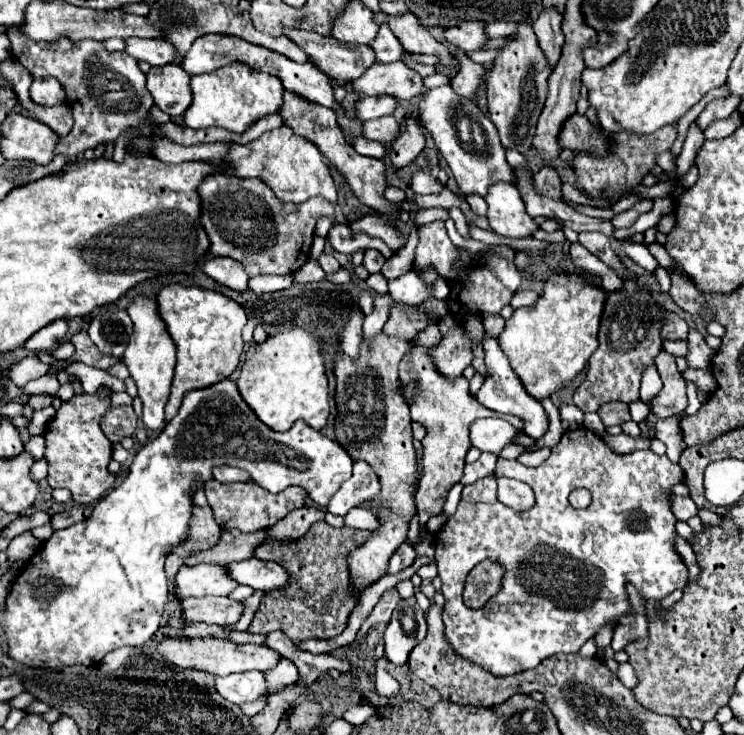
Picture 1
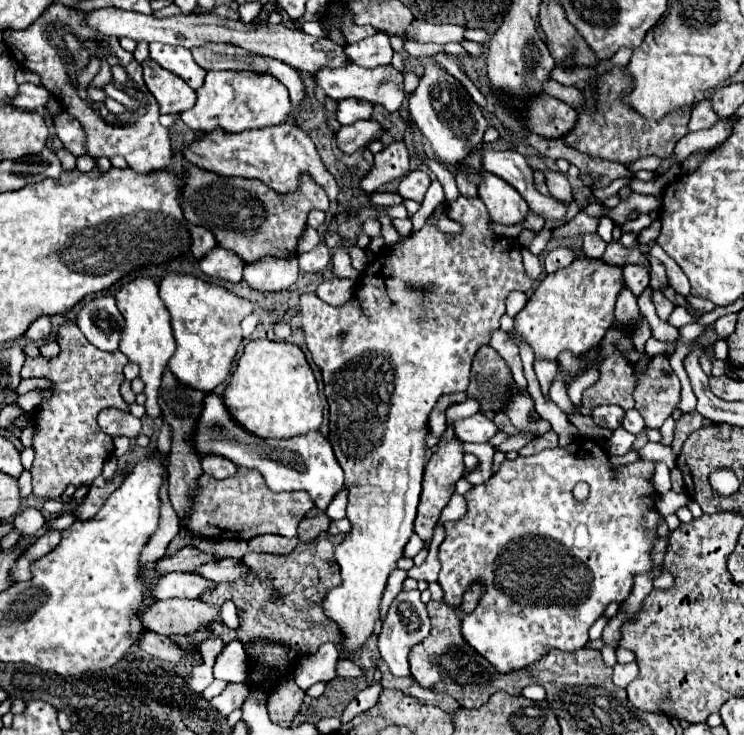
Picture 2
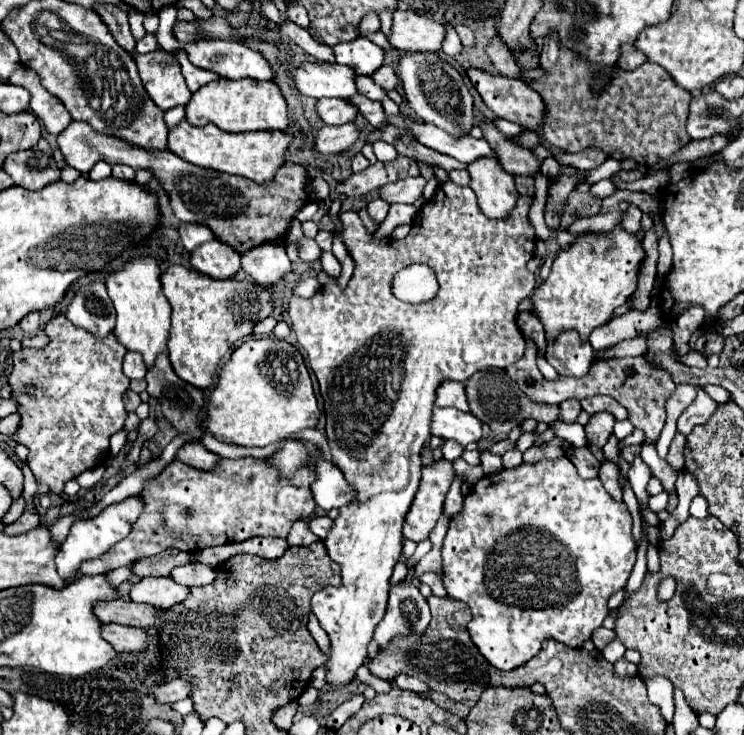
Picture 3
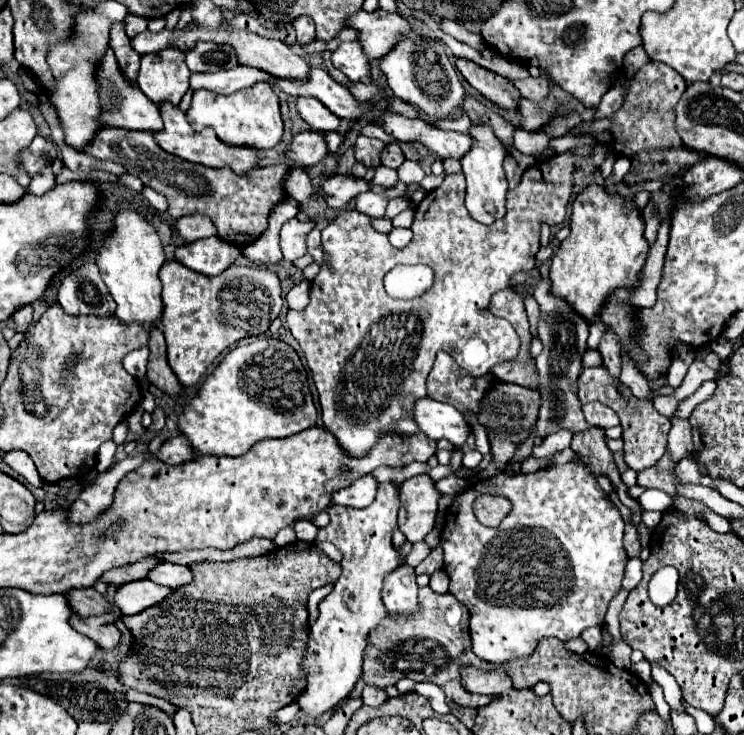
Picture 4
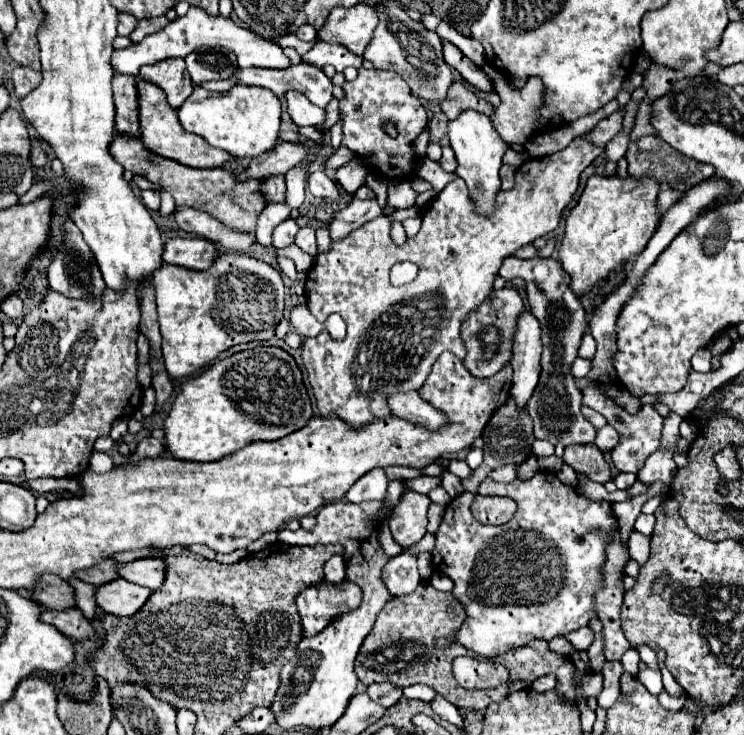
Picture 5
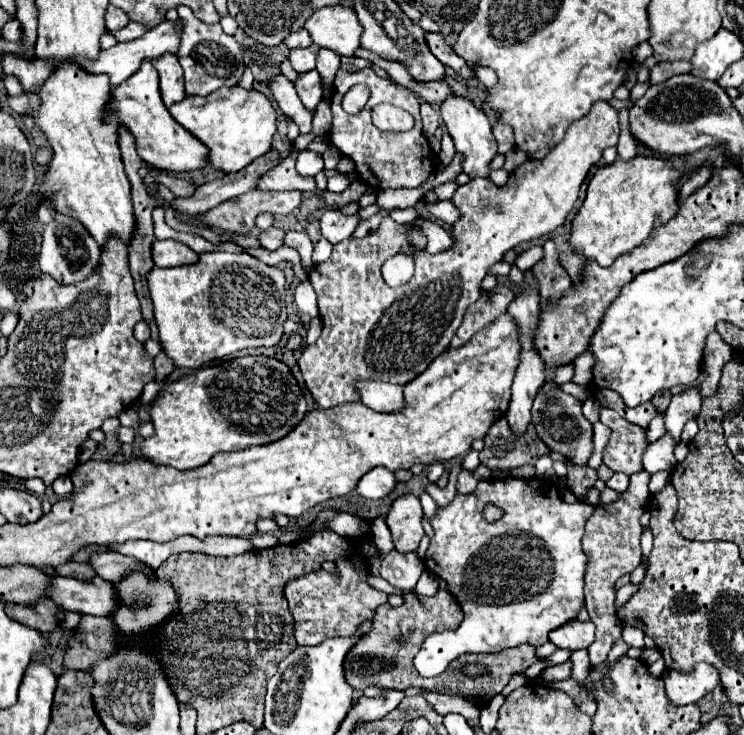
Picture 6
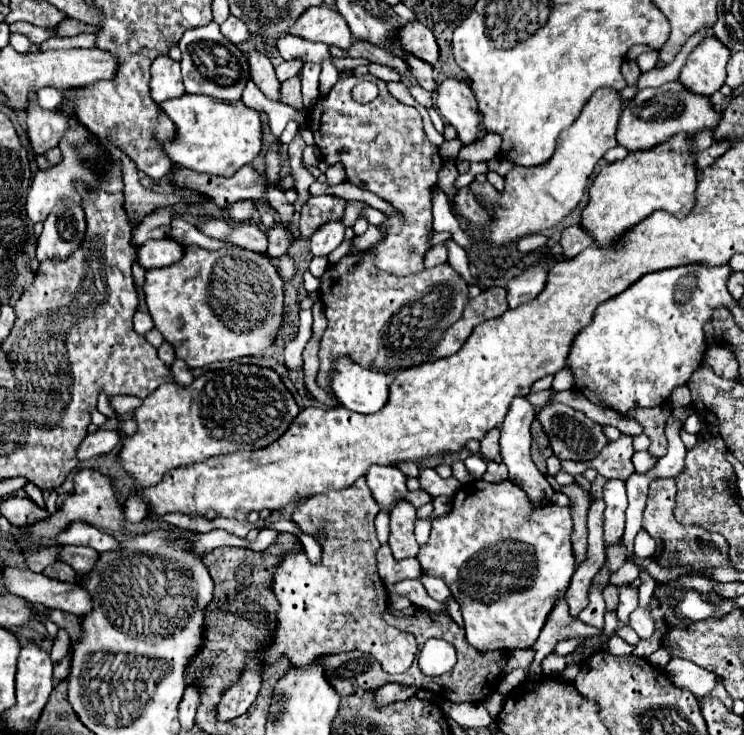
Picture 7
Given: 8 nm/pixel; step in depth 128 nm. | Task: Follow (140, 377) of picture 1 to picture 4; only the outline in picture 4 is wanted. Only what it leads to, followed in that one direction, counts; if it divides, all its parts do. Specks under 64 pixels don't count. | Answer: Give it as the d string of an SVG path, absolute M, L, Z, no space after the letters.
M120 204L114 216L114 230L110 236L104 238L104 244L96 250L96 264L100 268L102 280L108 286L112 298L116 300L116 316L120 322L140 322L144 328L152 328L152 324L158 324L162 316L162 284L158 280L158 270L166 262L166 254L162 248L162 242L156 234L156 228L146 220L146 216L138 210L132 210L128 204Z

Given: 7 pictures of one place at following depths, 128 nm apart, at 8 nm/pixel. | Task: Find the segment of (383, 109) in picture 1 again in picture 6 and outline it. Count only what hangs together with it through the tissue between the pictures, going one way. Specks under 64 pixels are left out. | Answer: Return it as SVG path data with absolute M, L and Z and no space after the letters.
M278 74L278 76L272 76L266 84L268 84L268 88L270 88L270 92L272 92L278 108L286 116L294 118L294 122L298 124L298 128L300 128L302 134L310 132L312 130L312 112L306 110L300 104L300 98L298 98L296 88L292 86L292 82L288 78L284 78L282 74Z

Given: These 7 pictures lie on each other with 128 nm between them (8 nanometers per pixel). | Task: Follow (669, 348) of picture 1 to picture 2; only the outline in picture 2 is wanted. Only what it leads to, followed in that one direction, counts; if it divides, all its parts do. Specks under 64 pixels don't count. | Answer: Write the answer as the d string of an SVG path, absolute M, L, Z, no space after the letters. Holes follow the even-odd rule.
M689 323L679 328L680 341L690 342L698 338L704 331L705 327L698 323ZM650 338L648 342L646 342L646 354L648 356L656 356L656 354L660 354L660 352L664 352L664 350L674 350L674 346L672 344L664 344L664 342L660 342L660 340L656 340L656 338Z

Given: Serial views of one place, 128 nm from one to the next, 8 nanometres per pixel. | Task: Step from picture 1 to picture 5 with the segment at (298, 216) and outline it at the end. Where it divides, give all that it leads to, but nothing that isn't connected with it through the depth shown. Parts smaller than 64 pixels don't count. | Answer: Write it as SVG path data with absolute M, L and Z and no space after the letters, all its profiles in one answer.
M114 136L114 142L110 144L110 152L126 170L136 172L138 176L148 178L150 182L162 184L172 198L176 200L176 206L190 206L196 210L204 210L212 214L214 218L222 220L222 224L236 228L236 230L254 230L256 218L260 210L266 206L264 198L260 196L260 180L246 180L244 184L236 184L236 174L224 170L224 168L212 168L212 170L196 170L182 164L176 164L174 160L148 154L148 150L138 140L124 140L122 136Z

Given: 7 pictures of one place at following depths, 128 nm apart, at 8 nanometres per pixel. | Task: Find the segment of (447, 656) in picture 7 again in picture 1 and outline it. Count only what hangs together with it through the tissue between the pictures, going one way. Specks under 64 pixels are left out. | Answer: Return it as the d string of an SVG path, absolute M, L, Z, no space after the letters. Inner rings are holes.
M578 428L566 432L558 446L552 448L550 458L538 468L524 466L518 460L498 458L496 476L464 486L458 510L436 534L436 566L446 598L442 614L446 640L460 656L488 668L494 676L510 676L536 668L542 660L558 652L578 652L606 622L616 622L628 610L628 584L634 584L646 600L654 598L660 602L688 582L688 570L674 550L676 518L670 510L670 488L684 478L684 470L672 464L668 456L656 456L652 450L620 456L614 454L600 436ZM496 476L526 482L534 490L536 504L526 512L516 512L498 502ZM574 488L588 488L592 492L592 504L588 508L576 510L570 506L568 494ZM482 560L504 566L502 588L484 608L470 610L462 602L464 578Z

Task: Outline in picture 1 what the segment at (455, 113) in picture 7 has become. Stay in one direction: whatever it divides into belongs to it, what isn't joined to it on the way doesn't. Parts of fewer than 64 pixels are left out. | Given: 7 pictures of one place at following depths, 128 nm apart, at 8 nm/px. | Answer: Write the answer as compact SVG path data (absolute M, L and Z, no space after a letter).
M492 184L484 200L488 204L488 222L496 234L506 238L526 238L538 230L534 218L526 214L522 196L514 184Z

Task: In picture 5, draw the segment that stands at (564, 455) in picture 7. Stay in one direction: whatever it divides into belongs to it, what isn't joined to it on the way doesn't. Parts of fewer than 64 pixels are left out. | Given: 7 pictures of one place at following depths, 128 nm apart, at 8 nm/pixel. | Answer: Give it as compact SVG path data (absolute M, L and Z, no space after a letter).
M514 256L506 258L500 266L498 274L511 281L520 277L526 280L526 292L530 300L530 312L542 324L542 374L540 382L526 406L534 422L534 436L540 440L548 440L554 446L572 446L572 444L590 444L594 442L596 430L594 426L582 416L582 392L576 388L574 378L570 376L570 366L578 356L580 340L588 328L584 308L576 294L570 288L568 274L564 272L562 264L556 258L532 258L532 260L518 260Z

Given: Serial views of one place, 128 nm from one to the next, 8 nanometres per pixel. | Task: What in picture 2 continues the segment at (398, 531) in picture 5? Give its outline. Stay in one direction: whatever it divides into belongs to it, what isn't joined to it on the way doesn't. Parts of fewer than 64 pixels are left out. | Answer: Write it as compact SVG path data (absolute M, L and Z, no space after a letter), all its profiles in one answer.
M440 440L438 442L438 452L432 454L430 462L426 464L426 470L424 470L424 480L422 480L422 494L420 494L420 504L418 504L418 514L416 514L416 520L414 520L414 532L422 538L424 542L432 538L432 530L440 518L440 512L442 508L448 504L450 496L454 494L454 484L462 478L462 472L464 472L464 462L462 462L462 442L460 440Z

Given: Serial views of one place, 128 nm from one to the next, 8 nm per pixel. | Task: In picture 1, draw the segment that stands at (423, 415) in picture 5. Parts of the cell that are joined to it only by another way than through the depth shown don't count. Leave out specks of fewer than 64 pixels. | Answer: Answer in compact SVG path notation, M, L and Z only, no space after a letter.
M480 418L472 422L472 428L470 428L472 446L476 446L482 452L492 452L492 454L500 454L500 450L506 444L510 444L516 434L518 430L514 430L512 424L500 418L486 418L486 420Z

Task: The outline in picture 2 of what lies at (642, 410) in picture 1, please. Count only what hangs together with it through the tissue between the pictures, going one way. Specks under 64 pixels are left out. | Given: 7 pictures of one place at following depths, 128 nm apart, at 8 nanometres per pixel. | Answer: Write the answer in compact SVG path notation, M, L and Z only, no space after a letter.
M632 408L632 410L626 412L626 416L622 420L622 428L628 430L630 434L638 434L638 432L644 430L644 420L640 420L640 414Z

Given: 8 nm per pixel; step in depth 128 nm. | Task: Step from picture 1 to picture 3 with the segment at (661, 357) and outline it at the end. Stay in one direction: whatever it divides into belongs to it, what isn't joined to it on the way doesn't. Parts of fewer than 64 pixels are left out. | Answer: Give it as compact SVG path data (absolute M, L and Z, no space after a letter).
M524 336L526 338L526 352L524 356L510 364L506 370L506 374L520 386L520 390L534 398L536 402L548 402L548 404L562 404L564 400L584 400L584 398L590 398L590 396L596 396L596 394L606 394L606 396L612 396L614 400L618 400L626 410L628 410L628 420L632 422L634 428L642 430L646 440L644 444L656 444L662 428L664 428L664 420L666 420L666 410L664 410L664 404L666 400L670 398L670 394L674 392L676 384L672 382L670 374L660 370L660 368L654 368L646 362L644 356L638 356L638 358L614 358L614 360L600 360L600 362L594 362L588 370L586 376L582 378L556 378L556 380L546 380L540 370L536 368L536 344L530 336Z

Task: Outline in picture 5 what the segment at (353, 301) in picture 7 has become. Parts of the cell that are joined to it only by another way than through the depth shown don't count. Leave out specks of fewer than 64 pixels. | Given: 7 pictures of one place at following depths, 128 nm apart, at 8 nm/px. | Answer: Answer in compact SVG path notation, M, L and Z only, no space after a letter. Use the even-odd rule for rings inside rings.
M582 134L576 136L568 148L556 154L522 162L516 170L514 188L506 192L500 190L496 194L496 208L492 216L482 216L476 212L474 200L470 198L464 180L456 178L424 208L426 212L422 216L420 232L410 236L404 246L396 246L392 242L390 218L378 216L376 220L360 226L356 232L350 232L344 240L334 242L328 254L316 256L316 262L306 280L310 312L320 322L324 322L326 316L338 312L348 326L344 340L332 340L328 330L322 330L320 336L306 338L302 344L302 362L306 366L308 382L314 390L320 414L324 416L328 412L336 412L346 424L356 424L356 428L364 426L374 416L390 416L388 404L384 404L384 396L388 396L388 392L418 390L432 370L432 364L444 350L462 356L464 360L466 348L460 338L460 324L464 316L488 298L504 258L512 256L518 248L534 242L536 238L550 234L560 224L564 208L570 204L578 190L582 170L590 166L602 152L604 148L592 144ZM402 260L410 260L420 268L418 278L410 284L404 284L402 288L394 288L388 282L388 272L396 262Z

